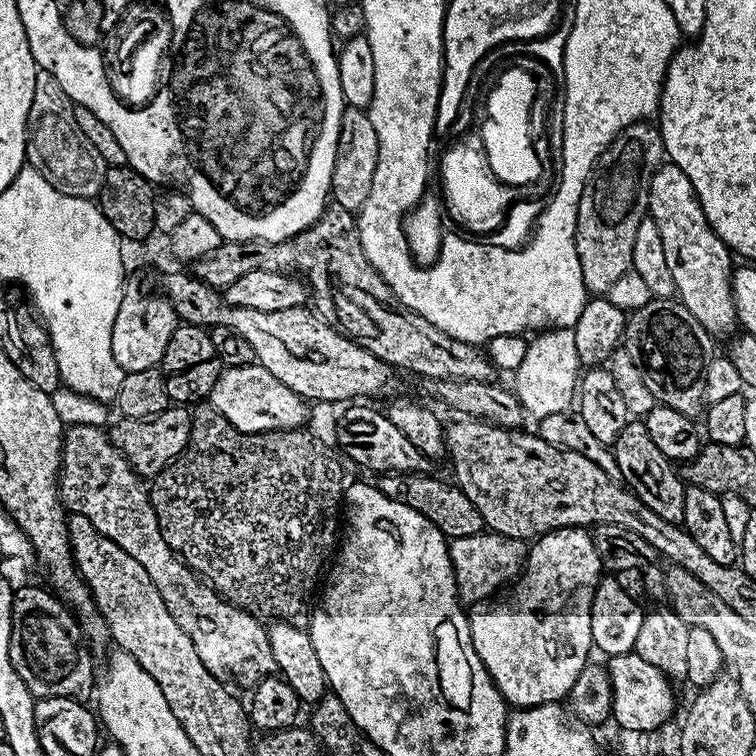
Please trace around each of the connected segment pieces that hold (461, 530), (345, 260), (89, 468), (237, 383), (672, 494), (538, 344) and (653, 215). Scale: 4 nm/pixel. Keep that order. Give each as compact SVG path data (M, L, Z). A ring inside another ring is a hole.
M390 472L381 475L378 487L386 498L394 498L394 502L402 502L402 506L410 506L438 526L438 530L449 541L454 538L470 538L474 534L485 531L486 525L482 514L478 514L478 506L462 494L462 490L455 482L443 484L438 477L423 472Z
M334 202L325 204L324 212L306 230L277 244L221 242L218 250L195 261L194 268L197 279L217 290L228 288L230 282L238 282L242 274L250 274L250 270L259 268L299 274L306 281L311 303L316 303L315 311L389 367L425 376L428 382L469 380L487 384L493 379L494 365L487 355L480 354L481 349L477 345L450 338L450 334L438 330L434 322L426 322L422 314L409 308L392 308L393 301L385 295L388 292L386 282L378 270L370 266L370 258L366 258L360 245L356 216L348 212L346 206L338 206Z
M74 424L65 431L58 483L60 500L69 513L90 518L90 522L94 522L94 530L110 538L110 542L122 546L122 550L126 550L126 554L130 554L130 558L134 558L134 562L138 562L138 566L142 566L142 570L150 574L150 582L158 586L158 594L162 594L166 610L170 610L174 622L178 622L178 626L186 630L186 638L194 642L194 650L198 650L198 658L202 658L202 666L206 666L210 674L221 678L236 675L247 686L255 686L259 680L265 680L276 672L267 627L255 615L224 599L211 584L197 576L174 550L170 550L160 529L158 514L154 514L149 485L132 469L128 459L113 446L111 435L104 428Z
M259 363L241 368L225 367L214 386L210 402L232 425L243 432L278 432L304 428L310 420L310 408L305 399L274 378Z
M629 419L627 426L622 430L622 434L618 434L614 445L616 461L618 462L618 470L620 471L620 480L626 485L628 491L643 502L650 510L654 510L654 514L658 514L658 518L662 518L671 524L683 525L684 511L686 510L686 494L685 483L681 473L674 469L673 461L666 458L666 454L662 454L662 450L658 450L658 446L654 446L654 442L650 439L650 430L646 430L643 419Z
M570 328L547 329L528 343L522 364L516 368L514 394L520 405L535 419L565 412L575 401L581 362L575 349L574 332Z
M661 164L659 170L649 178L647 215L654 226L658 226L666 253L666 266L670 266L680 303L690 310L690 314L694 314L694 318L698 318L698 322L702 322L707 332L731 333L731 328L735 329L738 324L732 297L734 256L710 226L700 208L694 186L690 186L690 178L686 178L676 164Z

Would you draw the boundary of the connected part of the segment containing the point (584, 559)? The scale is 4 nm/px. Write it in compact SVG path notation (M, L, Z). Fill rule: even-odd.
M580 526L556 528L544 533L529 547L524 567L514 584L512 601L504 609L484 602L471 605L468 625L472 645L509 705L517 709L533 708L539 704L555 704L567 697L574 686L574 678L578 678L585 664L589 663L588 651L594 648L590 614L594 590L601 579L600 555L591 535Z

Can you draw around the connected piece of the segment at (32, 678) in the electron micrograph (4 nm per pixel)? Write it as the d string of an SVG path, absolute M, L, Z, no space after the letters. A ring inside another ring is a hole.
M32 584L15 589L12 597L10 662L18 678L26 682L26 690L30 690L32 697L70 698L84 702L93 695L94 676L92 680L92 662L80 641L82 628L73 613L49 592Z

